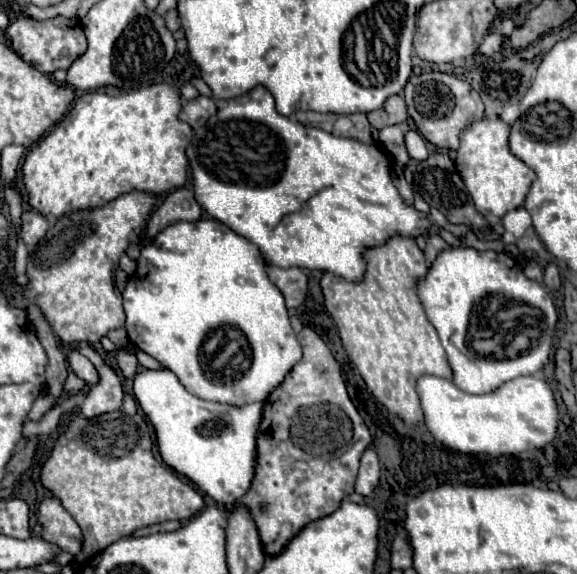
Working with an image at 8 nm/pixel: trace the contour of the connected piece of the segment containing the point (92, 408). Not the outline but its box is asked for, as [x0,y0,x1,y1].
[80,348,124,418]

